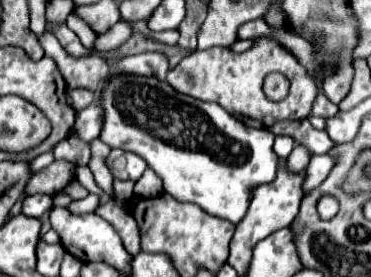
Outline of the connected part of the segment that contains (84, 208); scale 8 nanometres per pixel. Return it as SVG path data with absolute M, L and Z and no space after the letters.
M90 193L88 197L84 197L84 199L80 199L80 201L74 201L68 209L74 211L74 213L90 213L90 211L94 211L98 205L100 205L100 203L98 203L98 195Z

